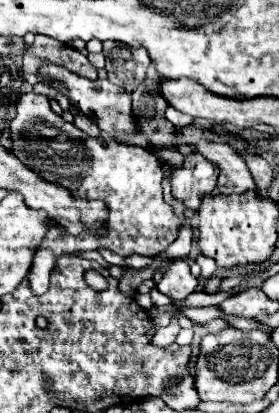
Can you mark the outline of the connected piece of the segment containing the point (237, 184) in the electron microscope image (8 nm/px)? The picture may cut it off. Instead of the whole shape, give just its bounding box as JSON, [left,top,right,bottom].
[196,140,258,194]

